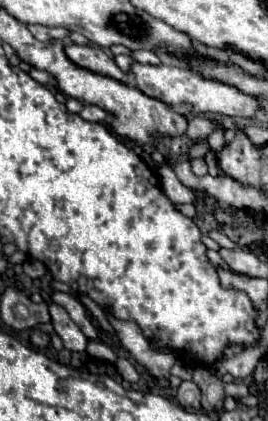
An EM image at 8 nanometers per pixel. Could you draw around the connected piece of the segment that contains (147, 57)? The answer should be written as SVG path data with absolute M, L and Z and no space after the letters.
M146 50L132 51L131 56L134 60L142 64L158 65L161 63L160 59L154 52L149 52Z

